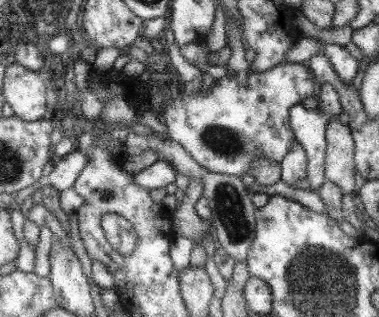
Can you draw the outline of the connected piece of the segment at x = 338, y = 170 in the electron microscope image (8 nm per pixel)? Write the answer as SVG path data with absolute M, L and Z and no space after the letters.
M330 118L327 126L327 154L326 178L338 185L345 195L350 195L354 190L354 141L349 126L338 122L338 118Z

